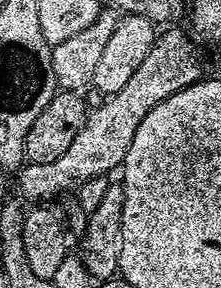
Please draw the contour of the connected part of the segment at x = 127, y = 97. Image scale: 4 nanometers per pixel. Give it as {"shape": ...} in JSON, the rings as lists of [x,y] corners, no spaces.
{"shape":[[[167,27],[163,36],[162,33],[155,35],[152,50],[148,50],[144,62],[140,62],[139,68],[133,72],[132,79],[114,96],[105,97],[103,104],[87,115],[80,134],[76,134],[72,146],[68,146],[68,150],[64,150],[56,162],[27,163],[17,173],[18,188],[28,199],[34,200],[30,202],[57,201],[67,194],[77,193],[84,182],[92,182],[92,178],[101,176],[109,177],[113,168],[114,171],[121,169],[126,161],[128,146],[132,146],[132,138],[136,138],[136,130],[140,130],[140,122],[148,110],[160,106],[164,98],[172,98],[172,94],[203,79],[199,41],[189,31],[181,32],[176,27]]]}

